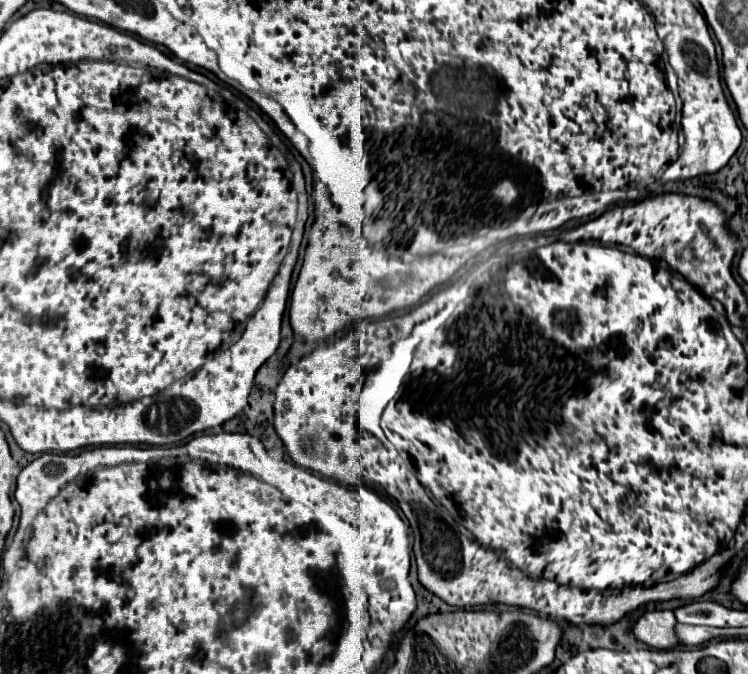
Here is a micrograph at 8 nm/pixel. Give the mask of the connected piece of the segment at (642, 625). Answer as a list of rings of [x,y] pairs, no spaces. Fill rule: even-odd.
[[[670,610],[646,612],[634,624],[634,636],[650,648],[658,650],[670,650],[680,646],[680,640],[676,636],[676,616]]]

